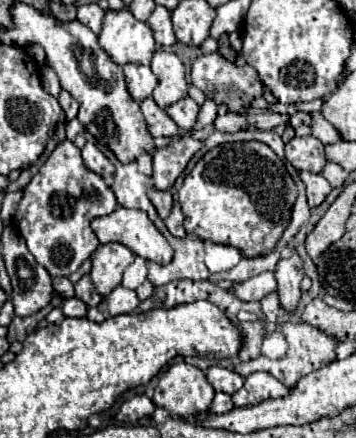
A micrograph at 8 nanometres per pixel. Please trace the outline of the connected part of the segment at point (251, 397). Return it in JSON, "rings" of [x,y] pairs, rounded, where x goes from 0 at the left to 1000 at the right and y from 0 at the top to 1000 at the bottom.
{"rings":[[[713,849],[685,863],[685,881],[652,904],[657,927],[708,927],[753,909],[787,909],[815,900],[815,890],[753,849]]]}

